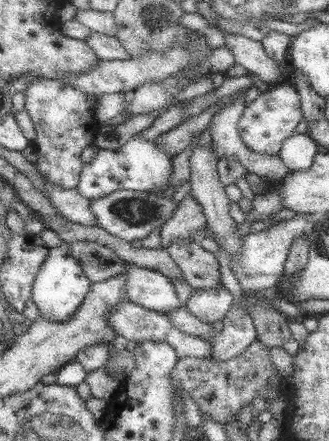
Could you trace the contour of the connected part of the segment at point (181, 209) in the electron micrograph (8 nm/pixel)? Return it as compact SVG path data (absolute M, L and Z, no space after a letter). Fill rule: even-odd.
M188 194L177 203L172 216L160 226L160 248L178 240L192 241L192 236L196 234L196 230L202 230L201 226L205 221L203 208Z

